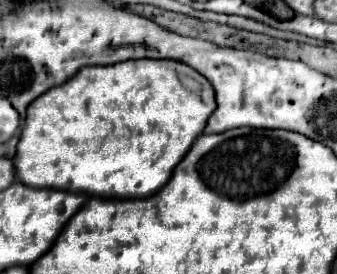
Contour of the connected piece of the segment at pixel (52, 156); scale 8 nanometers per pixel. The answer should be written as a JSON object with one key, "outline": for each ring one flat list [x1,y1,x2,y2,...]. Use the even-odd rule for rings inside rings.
{"outline":[[134,59,124,63,114,63,108,67,82,67,74,77,70,77,64,85,58,85,44,95,40,95,36,101,30,103,28,115,26,115,26,127,20,135,18,151,16,151,16,177,30,187,52,187,62,191,74,191,74,193,86,193,86,195,106,195,106,197,144,197,152,195,152,191,160,191,164,183,172,177,172,171,180,159,184,159,184,153,188,153,188,147,196,141,196,137,204,131,208,117,216,109,216,93,214,87,208,83,204,75,194,71,192,67,172,61,172,59]]}

